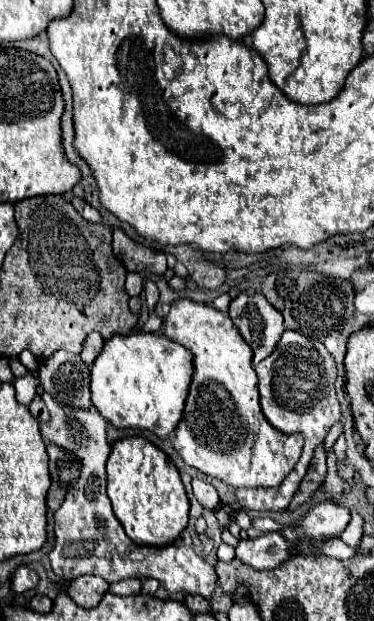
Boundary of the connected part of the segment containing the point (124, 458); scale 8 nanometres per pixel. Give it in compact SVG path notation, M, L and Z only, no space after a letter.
M138 436L138 438L122 438L112 444L112 454L108 458L106 470L108 470L108 498L112 500L114 514L122 522L132 542L148 544L148 546L172 544L180 536L180 532L186 528L188 510L190 510L190 502L174 462L152 442Z

